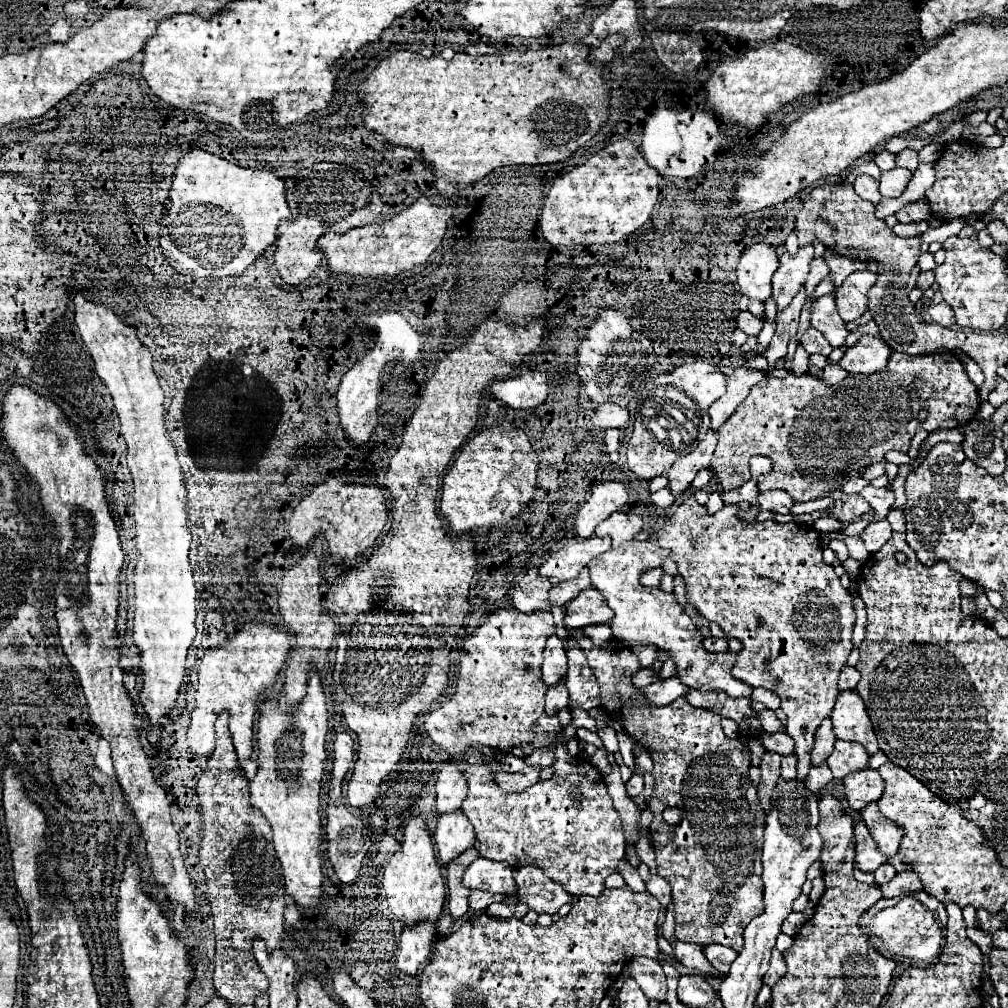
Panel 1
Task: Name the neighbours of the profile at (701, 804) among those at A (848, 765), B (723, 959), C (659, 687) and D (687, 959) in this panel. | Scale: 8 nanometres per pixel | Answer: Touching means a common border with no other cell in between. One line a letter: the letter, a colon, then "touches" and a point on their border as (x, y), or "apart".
A: apart
B: touches (722, 945)
C: touches (657, 707)
D: touches (689, 943)

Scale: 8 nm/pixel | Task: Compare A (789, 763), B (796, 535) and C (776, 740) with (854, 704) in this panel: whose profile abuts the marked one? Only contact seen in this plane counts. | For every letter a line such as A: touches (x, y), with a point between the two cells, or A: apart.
A: apart
B: touches (834, 704)
C: apart

